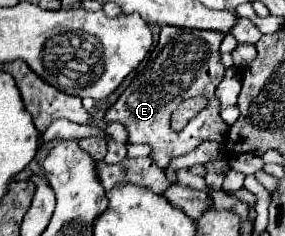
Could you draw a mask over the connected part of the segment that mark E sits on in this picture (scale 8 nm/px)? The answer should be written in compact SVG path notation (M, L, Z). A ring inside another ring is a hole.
M175 26L161 28L159 44L153 48L145 66L135 74L131 84L123 90L117 102L107 110L103 120L107 124L121 122L127 130L127 144L149 144L159 152L159 166L165 168L171 158L191 152L195 146L206 140L225 140L229 126L219 115L220 103L215 96L219 82L223 80L225 68L219 58L219 44L223 40L221 32L209 30L181 30ZM205 96L209 98L209 108L205 106L195 118L180 132L173 132L169 126L171 112L187 98Z

